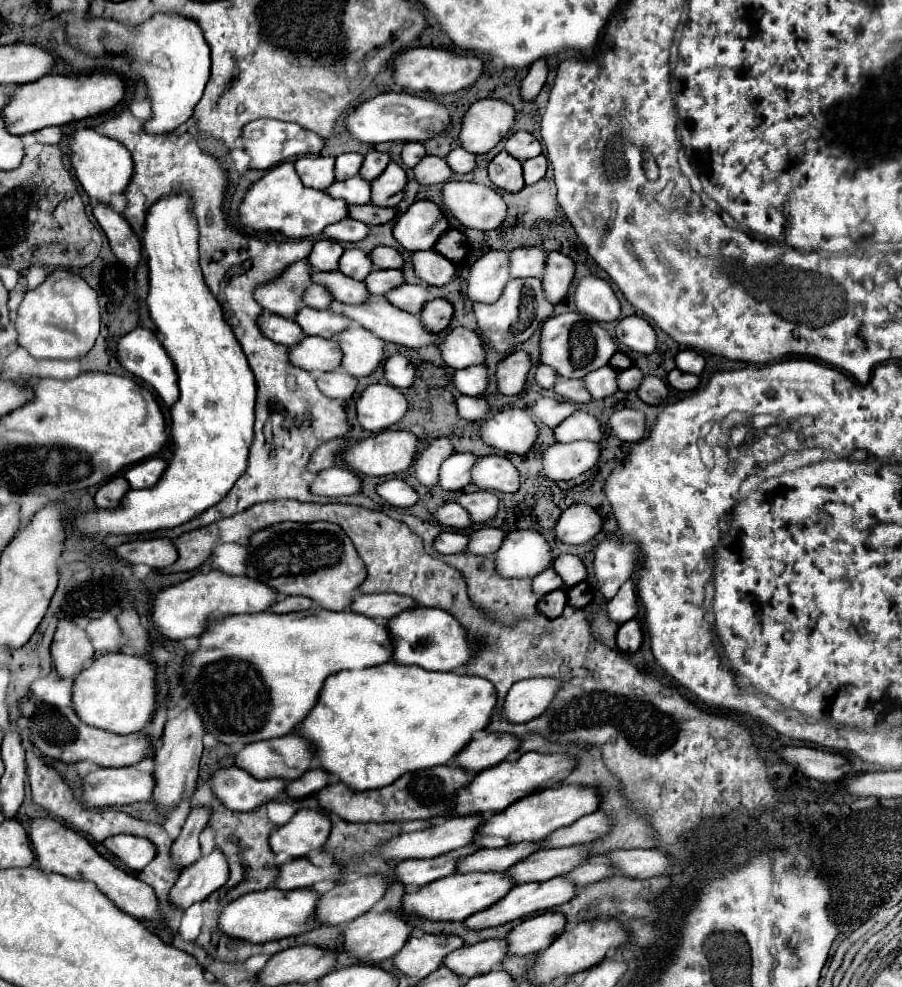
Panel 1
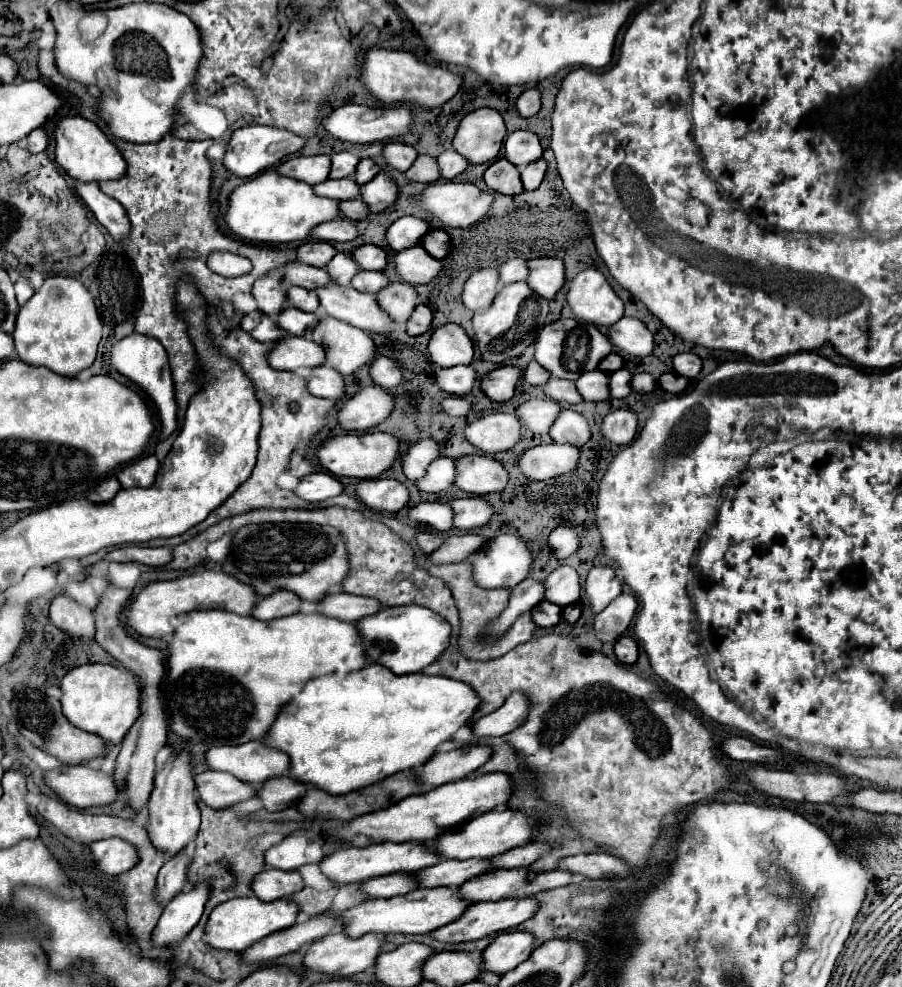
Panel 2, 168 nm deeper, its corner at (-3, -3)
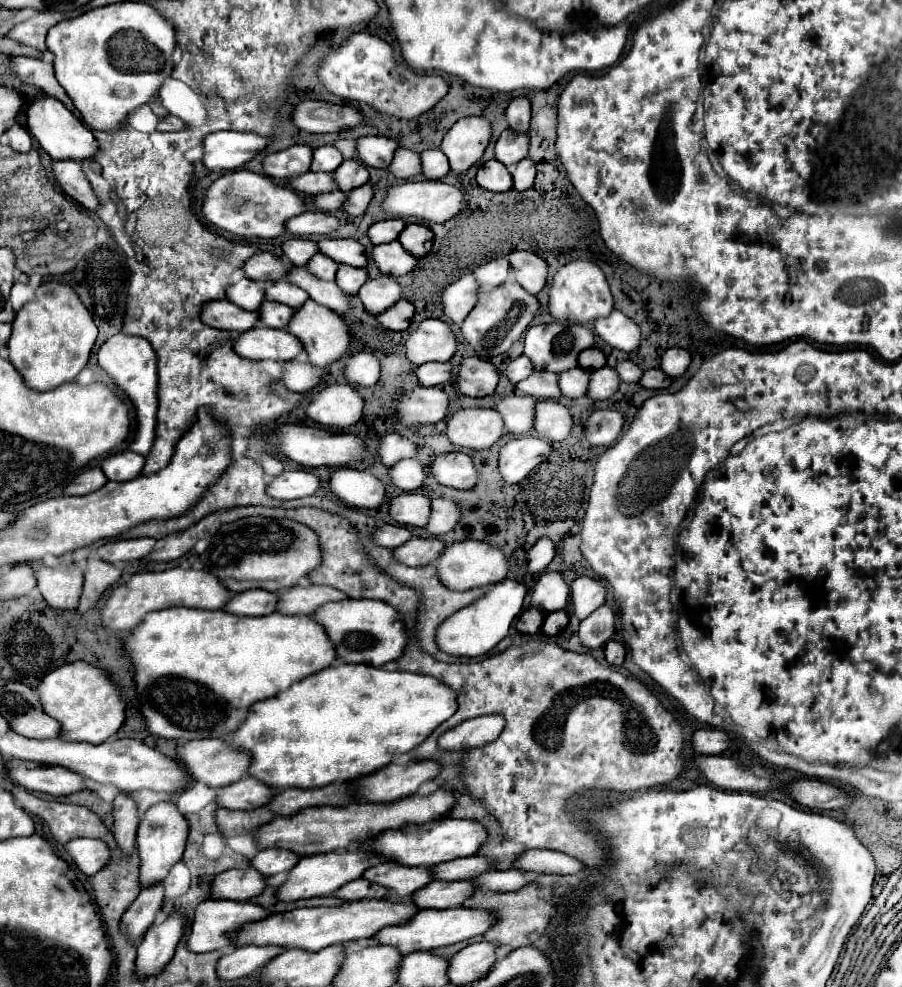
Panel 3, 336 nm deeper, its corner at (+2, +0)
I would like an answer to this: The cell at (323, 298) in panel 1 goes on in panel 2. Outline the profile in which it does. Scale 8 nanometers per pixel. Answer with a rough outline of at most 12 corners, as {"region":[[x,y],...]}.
{"region":[[292,286],[288,306],[316,312],[320,306],[314,290]]}

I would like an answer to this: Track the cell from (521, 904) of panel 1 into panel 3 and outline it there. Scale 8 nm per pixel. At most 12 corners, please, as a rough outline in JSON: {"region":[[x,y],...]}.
{"region":[[421,909],[377,933],[403,955],[483,935],[493,913]]}

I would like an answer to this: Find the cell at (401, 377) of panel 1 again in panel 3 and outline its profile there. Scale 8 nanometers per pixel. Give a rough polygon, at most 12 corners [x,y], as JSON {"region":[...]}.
{"region":[[365,351],[351,355],[345,377],[353,385],[375,385],[379,359]]}

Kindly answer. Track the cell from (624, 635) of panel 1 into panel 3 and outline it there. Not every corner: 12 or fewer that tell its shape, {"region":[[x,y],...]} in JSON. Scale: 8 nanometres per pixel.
{"region":[[621,641],[605,645],[609,665],[623,665],[625,647]]}

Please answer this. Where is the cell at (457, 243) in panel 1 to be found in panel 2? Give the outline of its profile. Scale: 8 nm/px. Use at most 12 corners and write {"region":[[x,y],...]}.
{"region":[[428,230],[420,246],[442,260],[450,250],[444,230]]}

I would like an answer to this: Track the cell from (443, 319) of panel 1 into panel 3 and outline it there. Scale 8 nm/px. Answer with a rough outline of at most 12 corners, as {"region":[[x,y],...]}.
{"region":[[401,299],[377,315],[383,327],[405,331],[411,325],[413,303]]}

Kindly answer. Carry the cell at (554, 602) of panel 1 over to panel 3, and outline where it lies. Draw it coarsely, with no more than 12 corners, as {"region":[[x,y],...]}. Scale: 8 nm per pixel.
{"region":[[537,607],[525,609],[517,621],[521,633],[537,633],[545,613]]}

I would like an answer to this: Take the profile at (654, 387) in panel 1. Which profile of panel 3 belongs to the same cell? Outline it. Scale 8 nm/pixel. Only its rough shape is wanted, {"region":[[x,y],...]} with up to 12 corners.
{"region":[[631,361],[617,365],[621,381],[639,383],[643,371]]}

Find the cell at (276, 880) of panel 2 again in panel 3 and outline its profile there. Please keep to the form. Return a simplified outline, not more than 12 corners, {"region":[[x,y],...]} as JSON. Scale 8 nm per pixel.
{"region":[[253,867],[215,877],[211,897],[249,901],[265,889]]}

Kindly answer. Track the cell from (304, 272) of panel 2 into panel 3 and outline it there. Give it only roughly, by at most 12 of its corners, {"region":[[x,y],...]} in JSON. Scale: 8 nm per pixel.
{"region":[[273,253],[253,255],[245,275],[255,281],[285,279],[291,265]]}

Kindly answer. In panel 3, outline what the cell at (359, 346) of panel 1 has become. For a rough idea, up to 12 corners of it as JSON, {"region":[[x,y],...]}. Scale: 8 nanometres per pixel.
{"region":[[315,301],[289,321],[307,361],[329,367],[351,345],[349,327]]}

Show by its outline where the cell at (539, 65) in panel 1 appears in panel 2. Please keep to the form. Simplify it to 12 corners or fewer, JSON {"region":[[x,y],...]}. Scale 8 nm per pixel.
{"region":[[530,88],[516,100],[522,118],[530,118],[540,110],[540,92]]}

